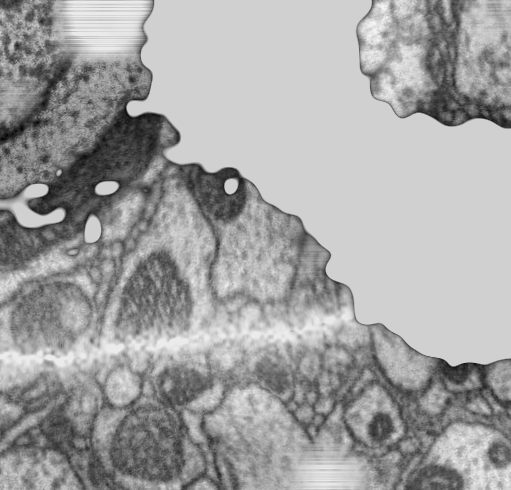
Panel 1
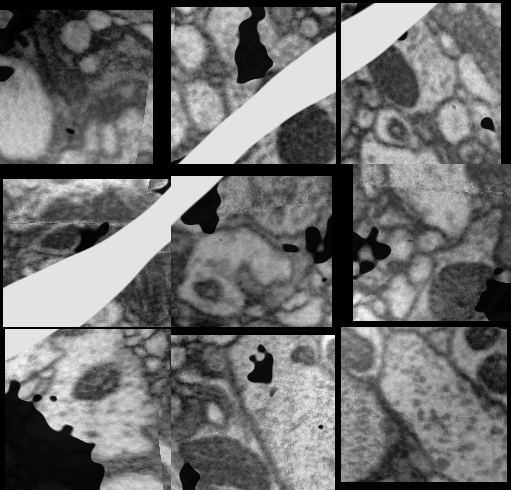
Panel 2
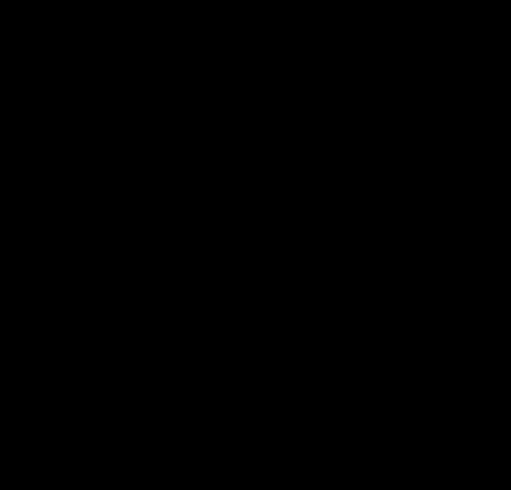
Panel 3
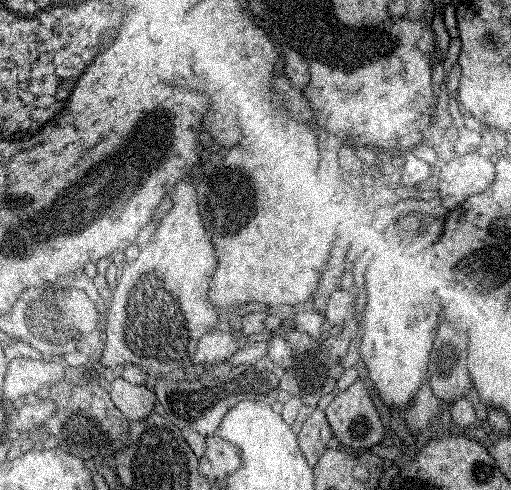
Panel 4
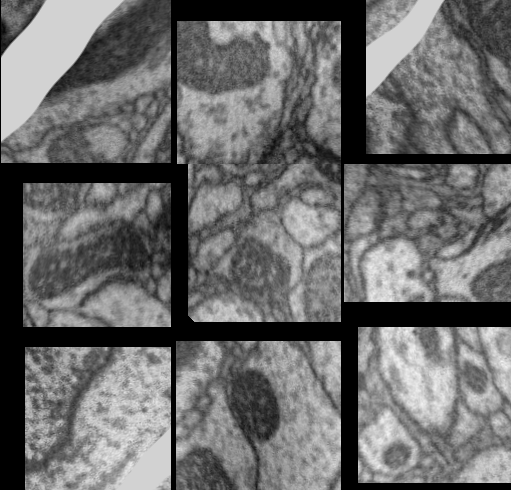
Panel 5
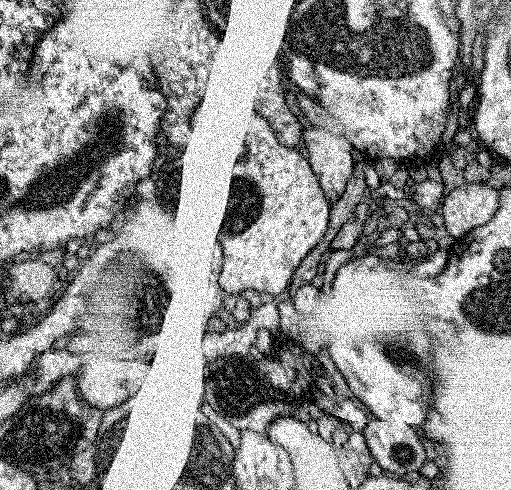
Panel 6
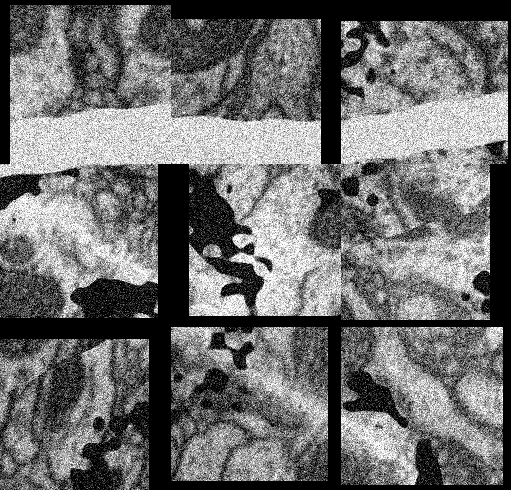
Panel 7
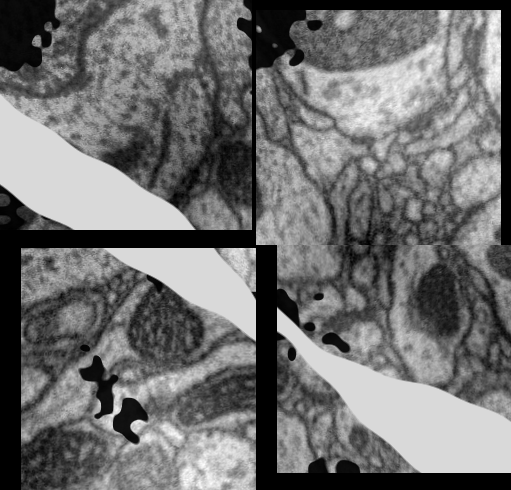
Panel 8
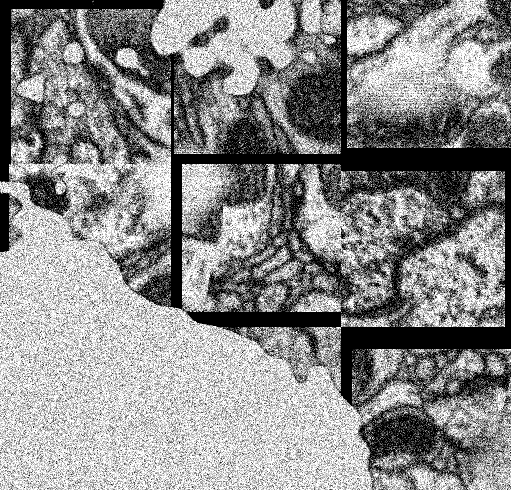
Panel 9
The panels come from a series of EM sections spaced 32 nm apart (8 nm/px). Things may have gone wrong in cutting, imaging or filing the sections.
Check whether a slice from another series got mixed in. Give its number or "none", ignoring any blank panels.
2

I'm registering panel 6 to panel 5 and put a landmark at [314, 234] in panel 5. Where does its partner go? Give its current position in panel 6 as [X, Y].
[116, 392]

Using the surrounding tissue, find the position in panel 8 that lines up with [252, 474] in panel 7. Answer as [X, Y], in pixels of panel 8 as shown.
[232, 467]

